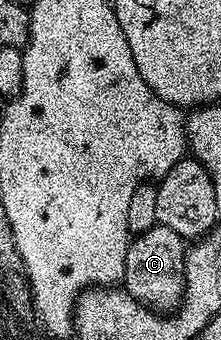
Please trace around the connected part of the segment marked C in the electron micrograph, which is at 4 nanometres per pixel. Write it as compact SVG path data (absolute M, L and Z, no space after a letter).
M157 223L145 233L137 233L128 242L126 263L122 278L123 288L134 299L157 311L179 310L184 299L185 238L179 237L170 227Z

